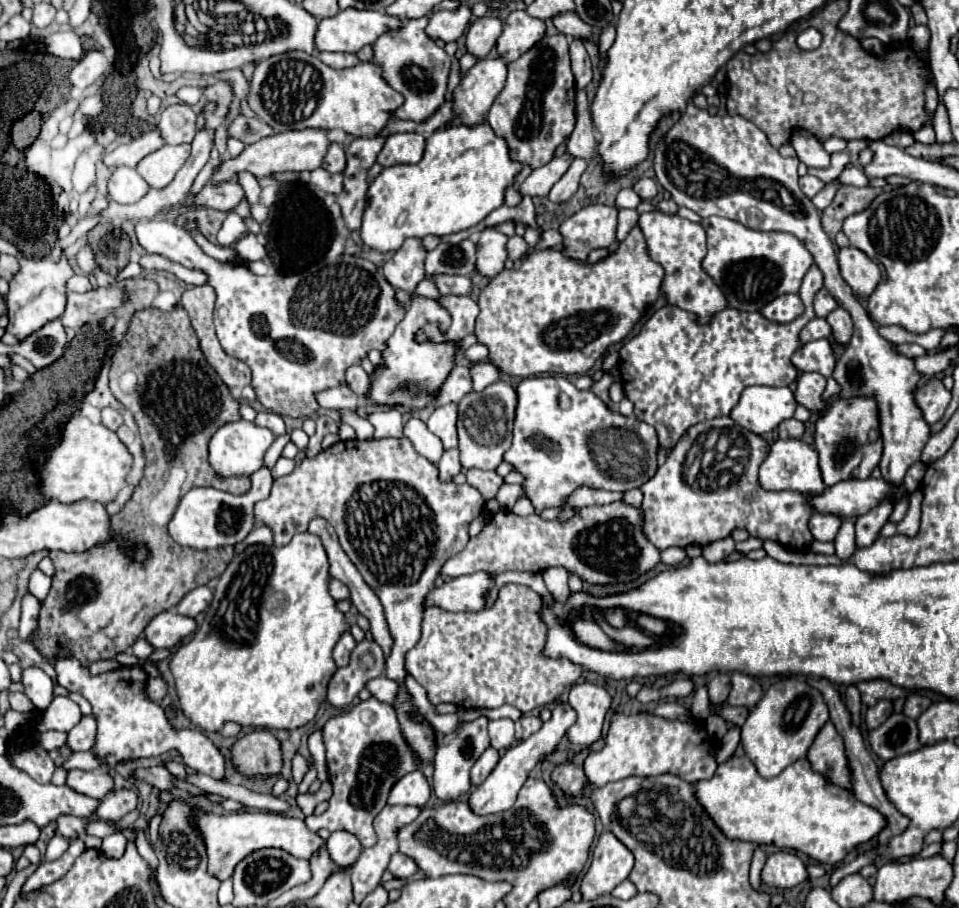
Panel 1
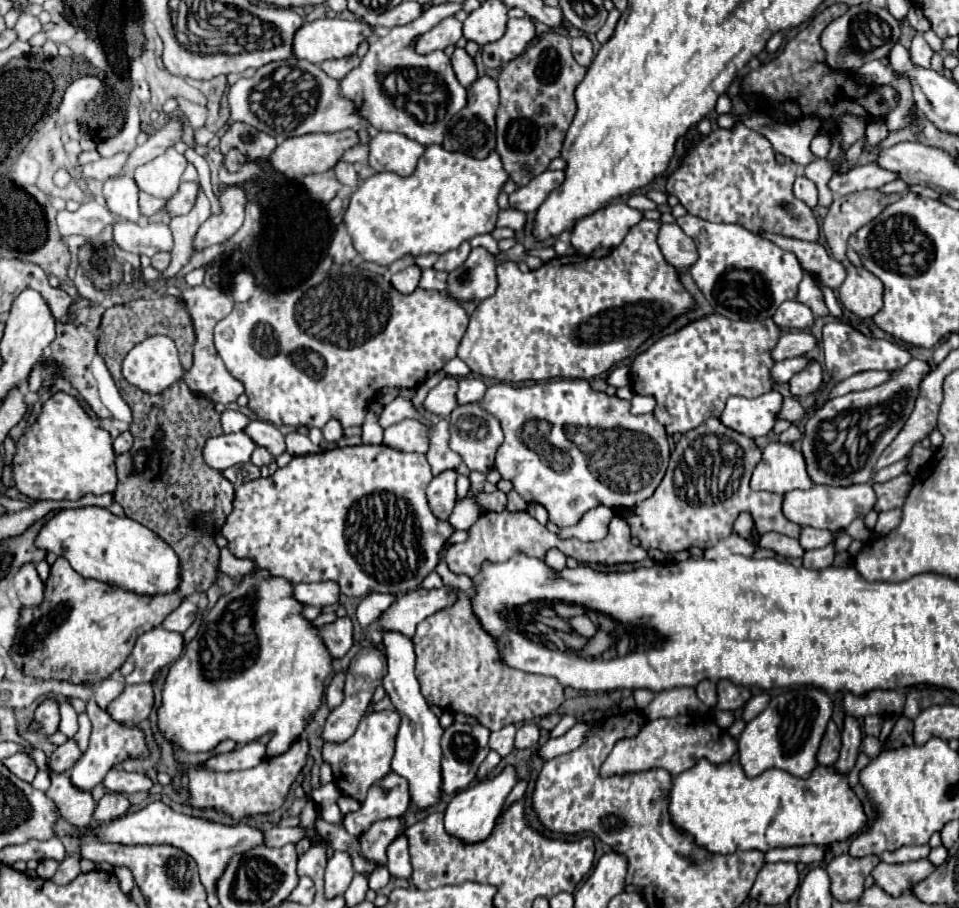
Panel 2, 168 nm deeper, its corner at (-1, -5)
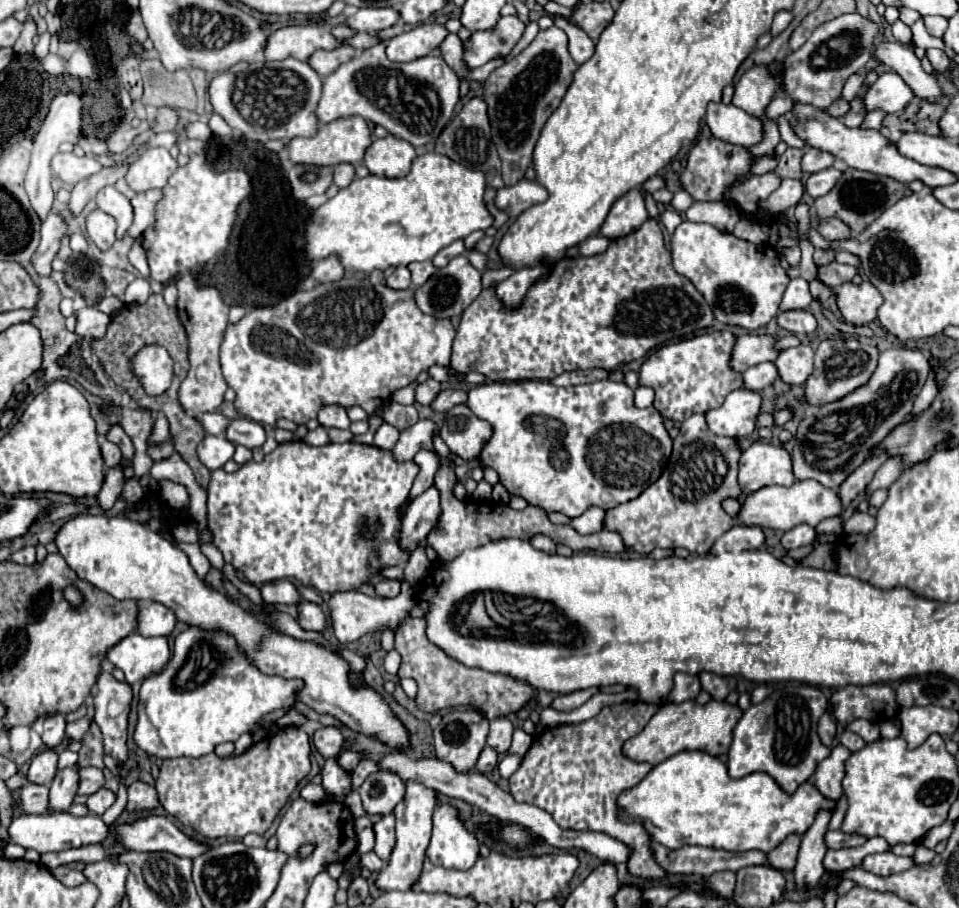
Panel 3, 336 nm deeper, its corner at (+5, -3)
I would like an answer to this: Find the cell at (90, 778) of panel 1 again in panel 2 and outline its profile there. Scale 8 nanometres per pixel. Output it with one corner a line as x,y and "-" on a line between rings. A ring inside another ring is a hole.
53,774
47,796
57,804
61,816
71,824
83,826
93,818
95,800
87,790
75,790
67,774

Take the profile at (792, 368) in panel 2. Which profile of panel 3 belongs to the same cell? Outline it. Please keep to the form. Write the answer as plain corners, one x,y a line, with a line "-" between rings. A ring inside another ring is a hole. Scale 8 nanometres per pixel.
773,362
765,364
755,364
753,368
747,368
743,372
743,388
747,390
761,390
765,386
771,386
771,382
777,378
777,368

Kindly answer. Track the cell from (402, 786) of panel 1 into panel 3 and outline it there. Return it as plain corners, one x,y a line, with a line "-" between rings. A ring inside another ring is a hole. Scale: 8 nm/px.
373,772
361,786
359,794
367,814
391,814
405,796
405,782
391,772

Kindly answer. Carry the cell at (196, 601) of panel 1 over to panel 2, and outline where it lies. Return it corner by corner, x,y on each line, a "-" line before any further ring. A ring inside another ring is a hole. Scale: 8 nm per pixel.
183,600
181,602
181,606
179,608
175,608
165,620
163,620
163,628
165,630
173,630
173,632
185,632
191,624
193,624
193,620
197,618
197,610
199,610
199,606
197,604
193,604
193,602
189,602
189,600

